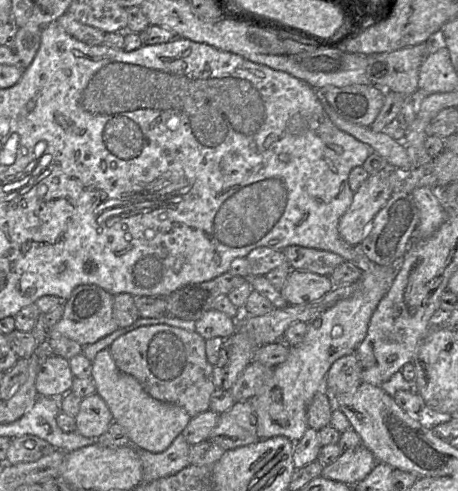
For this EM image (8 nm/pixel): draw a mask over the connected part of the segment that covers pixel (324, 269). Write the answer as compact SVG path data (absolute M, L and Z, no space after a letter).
M297 245L282 250L293 270L330 276L345 260L338 254Z

